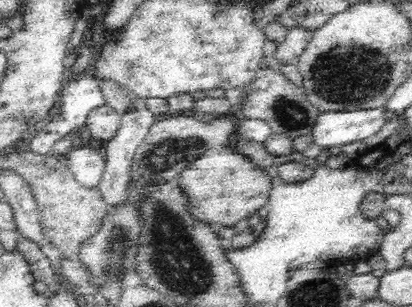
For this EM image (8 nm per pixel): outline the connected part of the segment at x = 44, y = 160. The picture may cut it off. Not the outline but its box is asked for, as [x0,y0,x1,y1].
[19,150,108,257]

